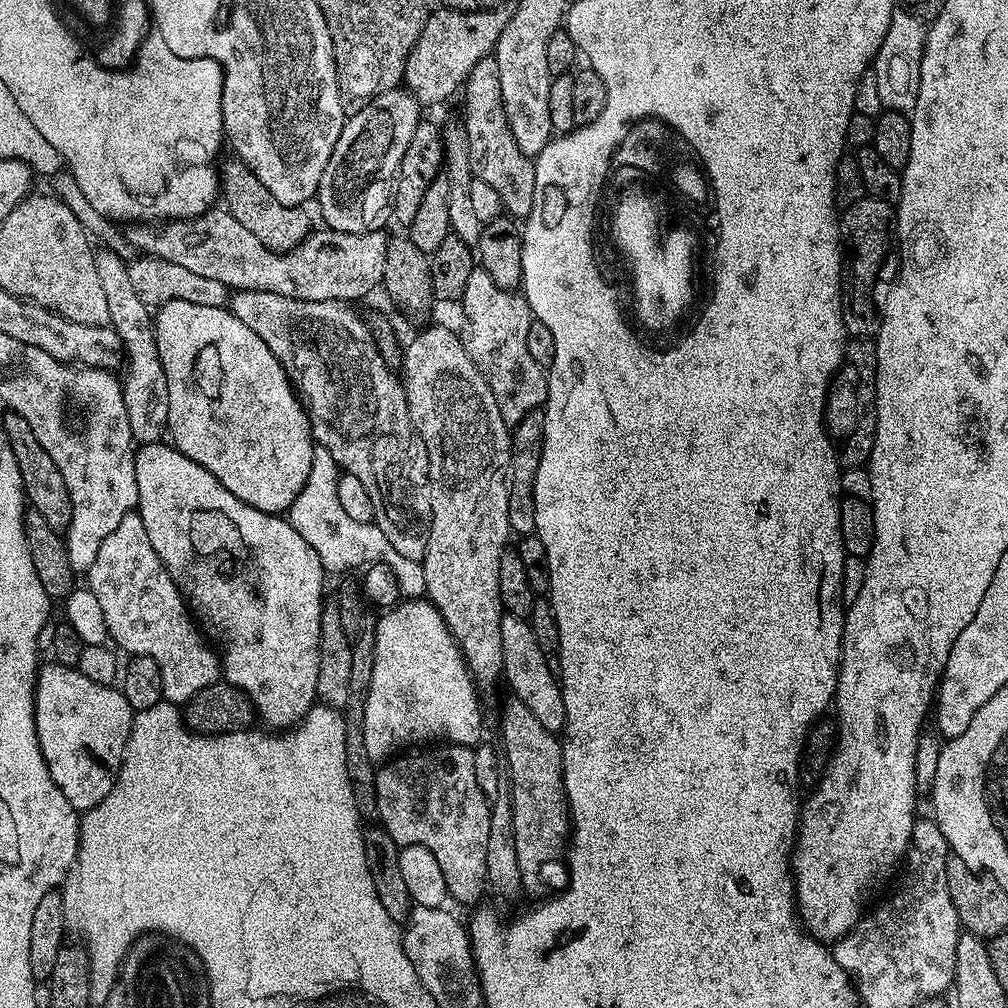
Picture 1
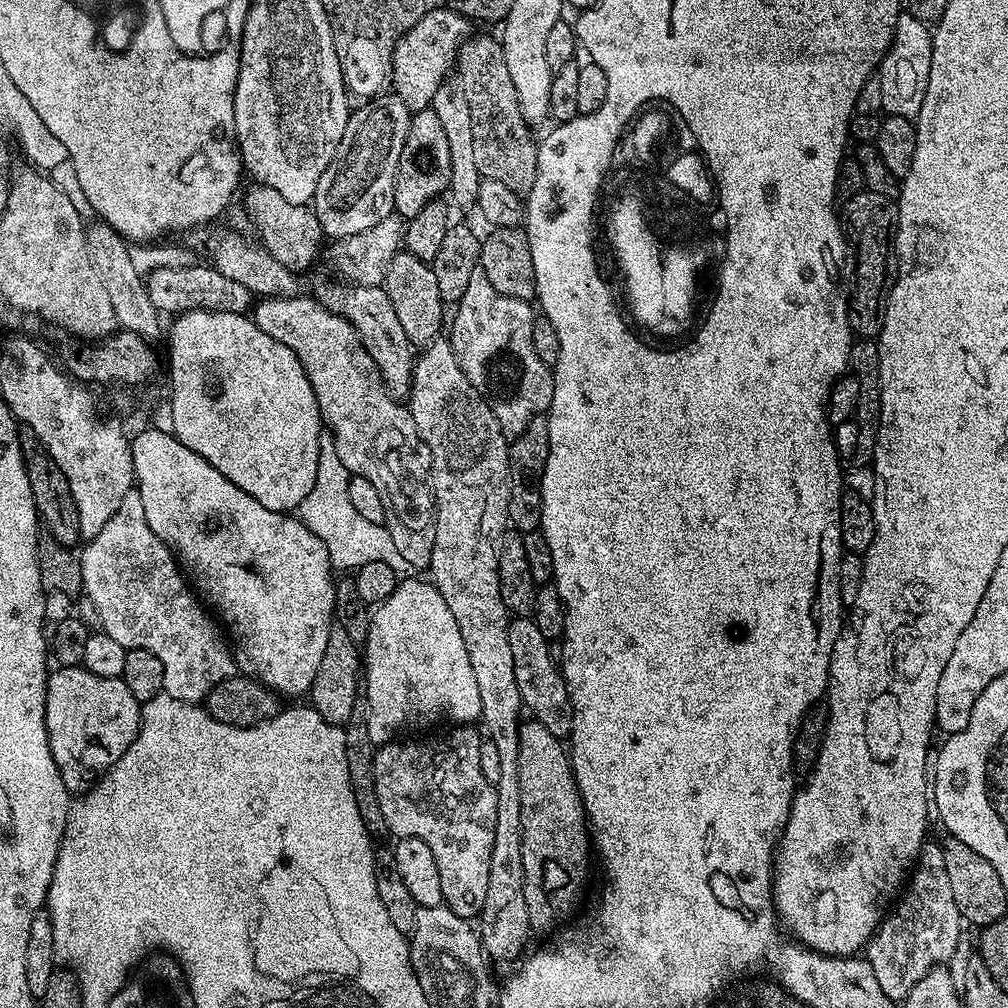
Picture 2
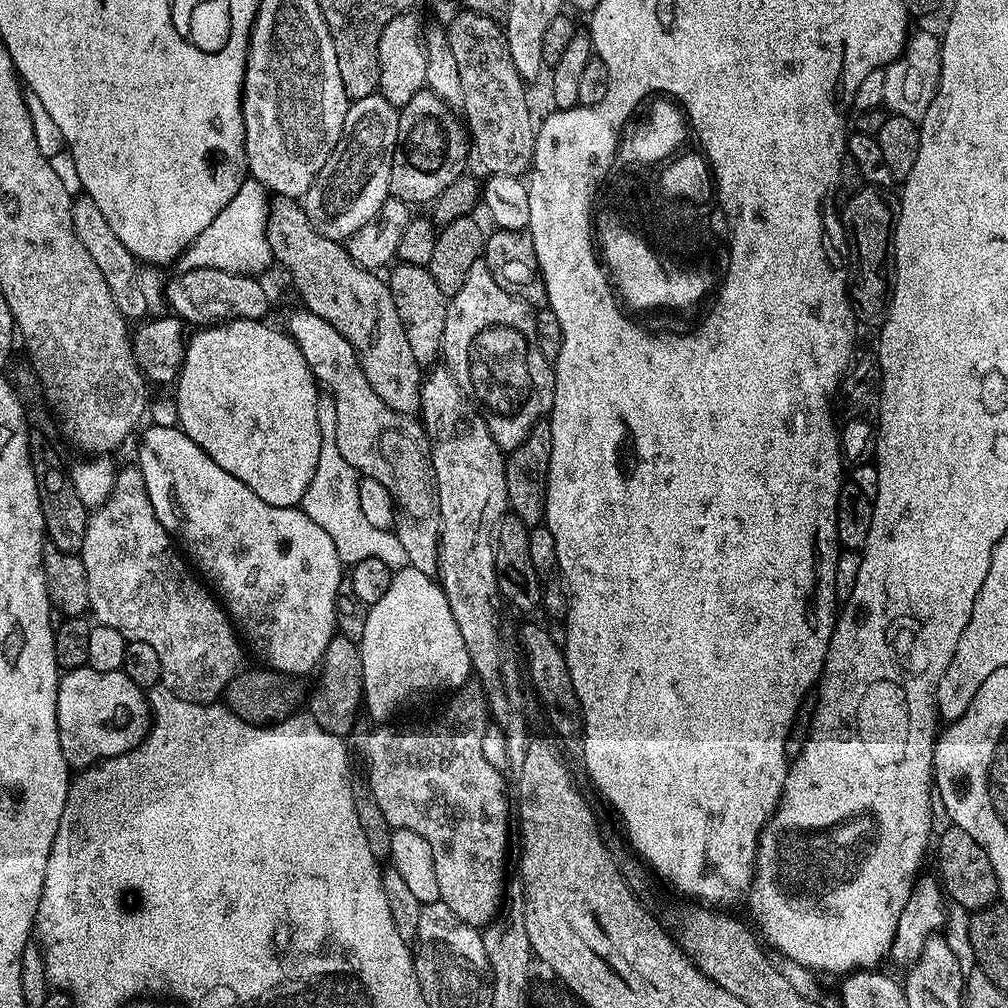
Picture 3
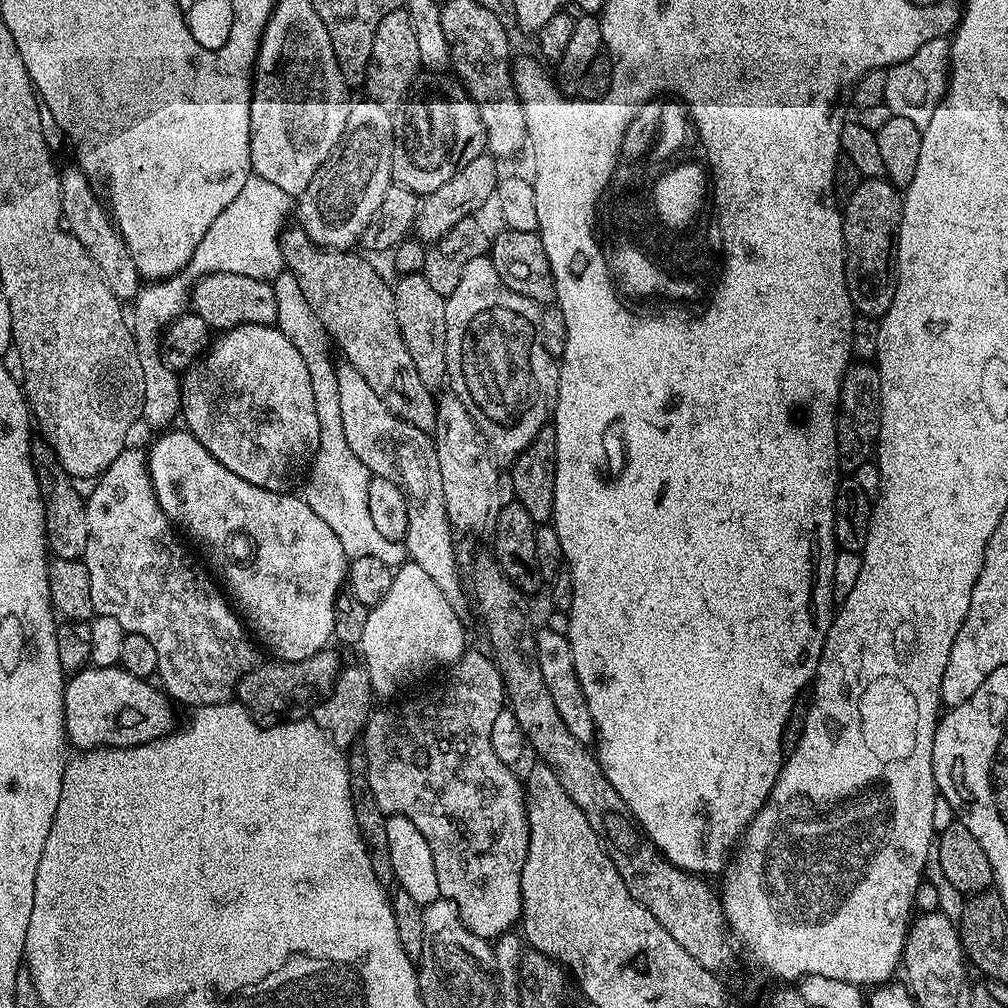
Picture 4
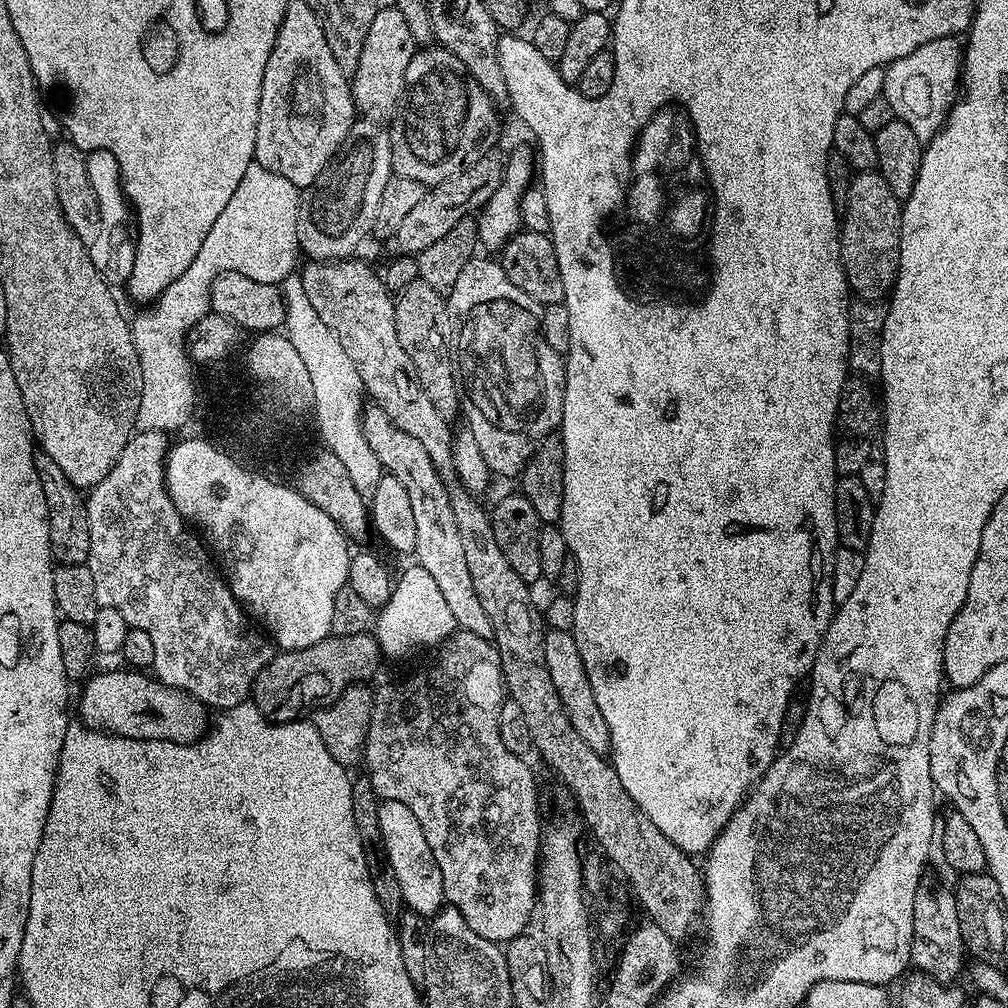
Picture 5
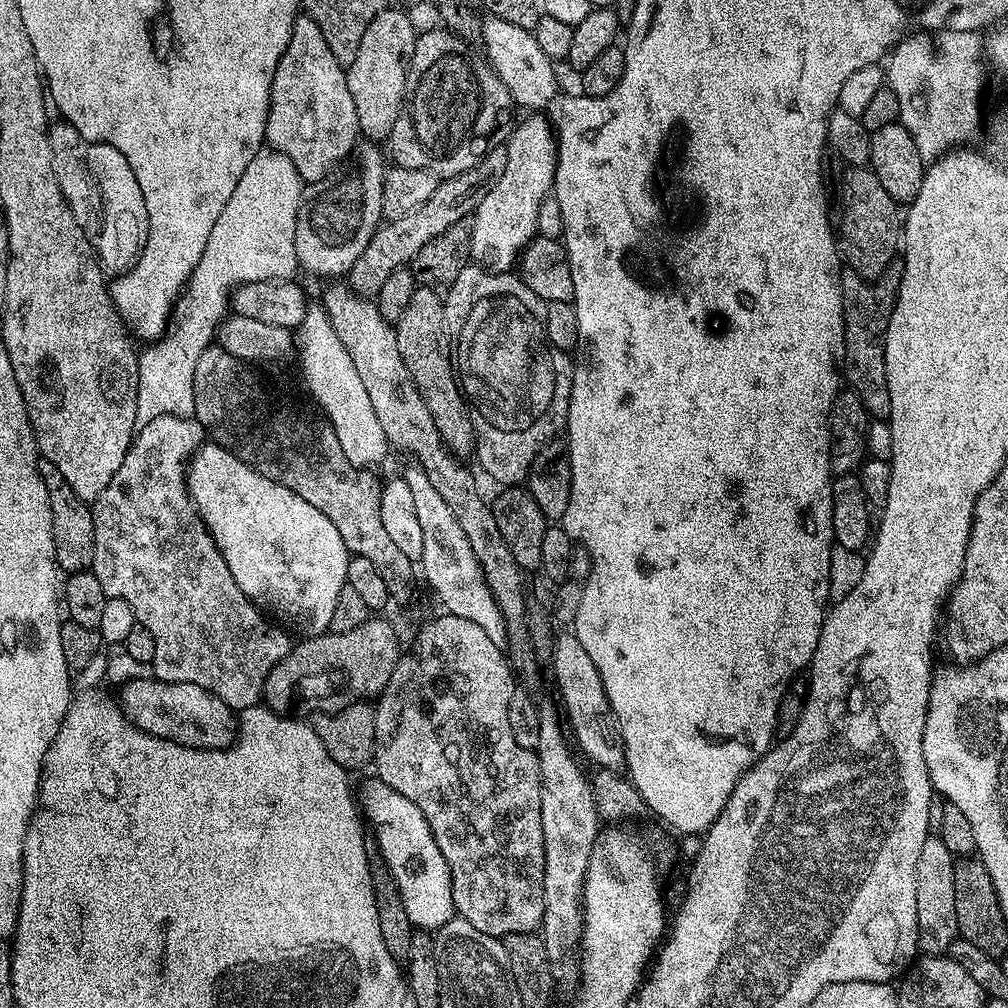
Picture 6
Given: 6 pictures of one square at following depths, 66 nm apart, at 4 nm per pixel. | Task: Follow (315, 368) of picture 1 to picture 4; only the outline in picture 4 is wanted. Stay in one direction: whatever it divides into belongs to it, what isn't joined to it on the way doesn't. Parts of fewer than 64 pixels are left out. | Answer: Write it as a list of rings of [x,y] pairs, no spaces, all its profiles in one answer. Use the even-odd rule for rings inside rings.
[[[341,363],[336,369],[336,377],[339,402],[342,406],[342,430],[346,430],[346,442],[350,442],[350,450],[358,454],[358,458],[367,466],[372,476],[381,476],[398,485],[408,503],[408,530],[402,541],[403,547],[408,547],[407,559],[413,564],[422,566],[422,570],[426,570],[426,574],[434,578],[438,590],[446,594],[446,602],[450,602],[450,606],[454,606],[456,612],[467,613],[470,600],[469,597],[468,600],[464,597],[464,588],[460,585],[460,568],[456,565],[456,544],[452,541],[454,529],[446,512],[442,492],[442,470],[438,470],[438,454],[433,437],[418,426],[395,416],[386,406],[386,402],[382,402],[382,398],[378,398],[378,394],[370,390],[366,378],[362,378],[362,374],[358,374],[358,370],[354,370],[352,364]]]

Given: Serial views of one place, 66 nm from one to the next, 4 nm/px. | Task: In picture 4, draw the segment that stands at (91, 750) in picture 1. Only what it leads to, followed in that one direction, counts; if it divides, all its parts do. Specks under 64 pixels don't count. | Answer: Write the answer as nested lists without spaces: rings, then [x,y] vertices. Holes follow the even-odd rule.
[[[87,666],[75,673],[64,685],[64,731],[67,739],[76,750],[105,748],[133,748],[136,744],[149,744],[173,731],[173,701],[155,683],[134,678],[126,669],[98,668]]]

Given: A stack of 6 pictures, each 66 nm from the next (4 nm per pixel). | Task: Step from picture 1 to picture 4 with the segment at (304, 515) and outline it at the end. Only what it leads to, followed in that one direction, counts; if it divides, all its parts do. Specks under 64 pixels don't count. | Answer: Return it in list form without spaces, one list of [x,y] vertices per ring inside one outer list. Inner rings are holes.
[[[285,270],[278,273],[271,281],[271,285],[274,290],[274,302],[278,302],[276,324],[280,331],[285,332],[292,339],[298,354],[302,354],[302,362],[306,362],[306,370],[310,370],[310,386],[314,386],[314,406],[318,410],[320,447],[317,448],[316,455],[311,461],[312,473],[308,476],[308,485],[302,492],[302,499],[310,506],[310,510],[314,510],[314,514],[318,514],[318,518],[322,518],[322,522],[326,522],[326,526],[330,526],[330,530],[334,530],[334,534],[338,534],[338,542],[342,542],[342,550],[345,556],[352,560],[374,558],[378,554],[376,548],[368,548],[368,544],[364,540],[356,540],[351,544],[348,537],[348,532],[352,532],[356,528],[356,520],[361,520],[361,524],[367,526],[366,532],[369,537],[378,537],[378,529],[370,524],[370,506],[368,505],[370,473],[367,466],[358,458],[358,454],[354,454],[354,450],[350,450],[350,442],[346,442],[346,430],[342,430],[342,406],[339,402],[338,378],[336,377],[337,365],[332,364],[332,356],[328,353],[329,341],[324,327],[318,322],[314,310],[310,310],[310,302],[306,302],[306,294],[302,294],[298,278],[294,278],[292,272]]]

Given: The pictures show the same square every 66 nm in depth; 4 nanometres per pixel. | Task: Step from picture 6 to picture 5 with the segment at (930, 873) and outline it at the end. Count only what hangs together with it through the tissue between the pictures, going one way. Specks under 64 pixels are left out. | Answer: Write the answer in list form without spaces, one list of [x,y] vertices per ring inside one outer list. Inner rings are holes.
[[[922,884],[914,900],[914,934],[912,935],[911,963],[921,973],[931,976],[937,982],[952,982],[960,971],[965,971],[966,951],[959,929],[958,910],[955,895],[948,889],[938,890]]]

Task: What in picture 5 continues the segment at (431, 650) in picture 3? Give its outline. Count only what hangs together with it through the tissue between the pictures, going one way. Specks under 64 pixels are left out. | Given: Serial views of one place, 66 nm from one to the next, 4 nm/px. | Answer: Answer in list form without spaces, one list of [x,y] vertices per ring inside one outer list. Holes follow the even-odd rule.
[[[413,563],[411,567],[395,577],[392,597],[379,609],[374,620],[374,635],[385,657],[408,656],[419,648],[435,649],[458,628],[454,614],[450,614],[450,606],[446,606],[446,598],[442,598],[442,590],[438,590],[433,576],[418,563]]]

